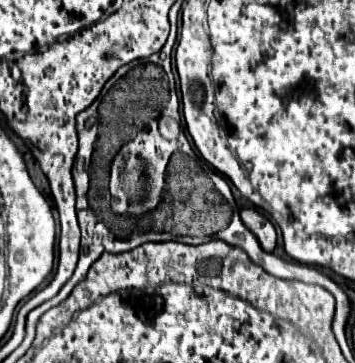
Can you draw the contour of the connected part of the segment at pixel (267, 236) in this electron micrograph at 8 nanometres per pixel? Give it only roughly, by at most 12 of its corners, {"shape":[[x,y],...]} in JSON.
{"shape":[[241,209],[241,221],[265,251],[275,249],[275,227],[257,209]]}

